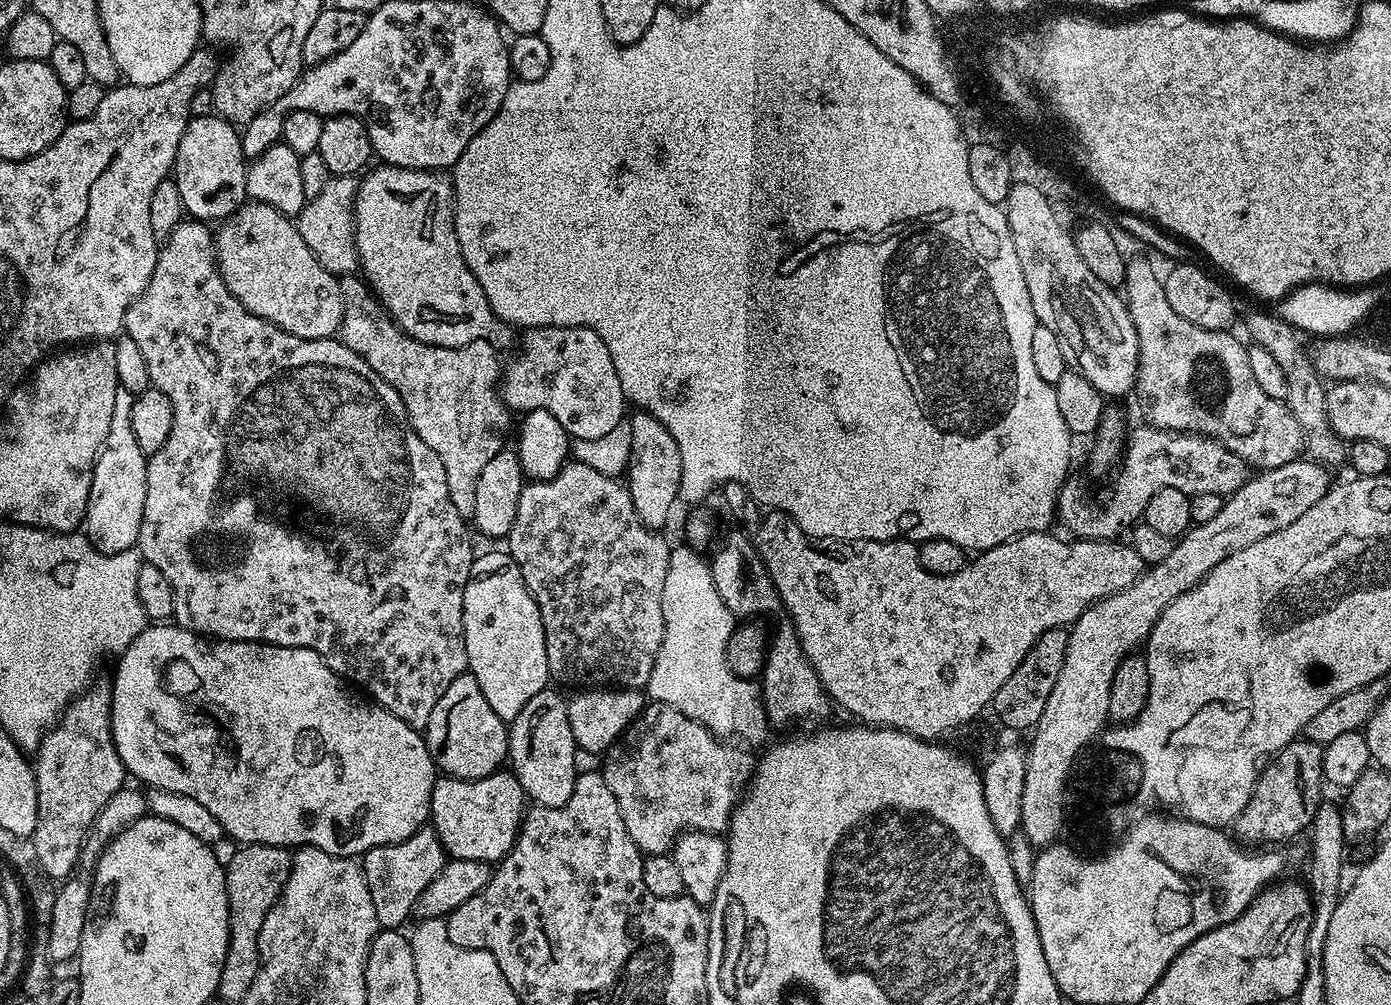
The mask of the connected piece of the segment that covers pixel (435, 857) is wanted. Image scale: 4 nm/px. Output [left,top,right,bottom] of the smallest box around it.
[362,826,446,930]

